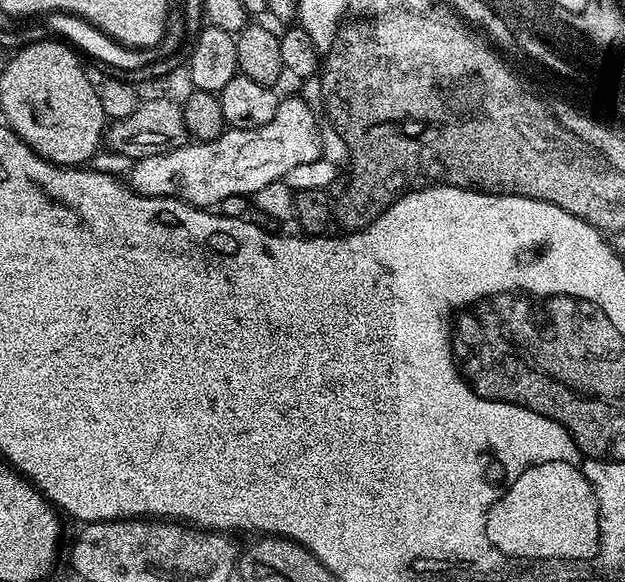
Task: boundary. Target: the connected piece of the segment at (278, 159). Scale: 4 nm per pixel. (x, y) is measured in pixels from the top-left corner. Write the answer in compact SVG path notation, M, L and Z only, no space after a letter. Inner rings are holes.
M298 97L283 98L275 111L274 120L258 129L227 128L219 138L212 141L194 141L178 149L135 160L128 174L128 183L140 195L170 196L196 207L212 209L214 205L232 197L255 195L263 186L281 182L295 166L319 159L321 155L322 145L313 111Z

